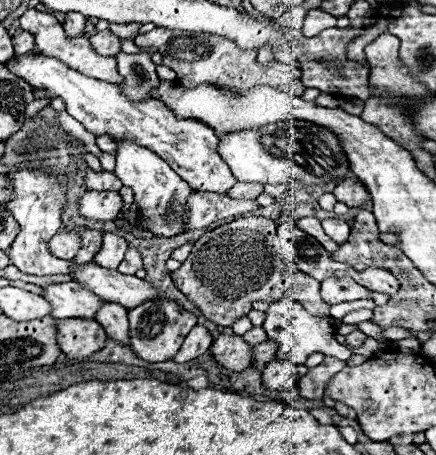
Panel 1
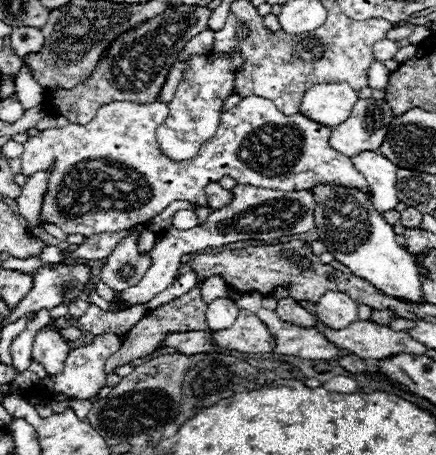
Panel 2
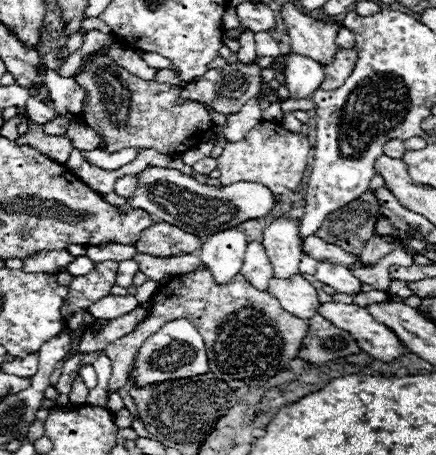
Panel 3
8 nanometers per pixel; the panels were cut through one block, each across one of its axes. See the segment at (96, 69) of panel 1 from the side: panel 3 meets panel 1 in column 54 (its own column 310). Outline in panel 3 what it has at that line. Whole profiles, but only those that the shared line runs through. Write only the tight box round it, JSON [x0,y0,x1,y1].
[282,4,340,64]

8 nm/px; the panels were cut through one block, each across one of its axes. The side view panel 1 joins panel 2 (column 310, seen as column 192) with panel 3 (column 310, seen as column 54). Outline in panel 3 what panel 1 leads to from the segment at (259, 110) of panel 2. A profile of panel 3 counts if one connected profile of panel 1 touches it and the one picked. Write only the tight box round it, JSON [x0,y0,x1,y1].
[284,54,324,100]

